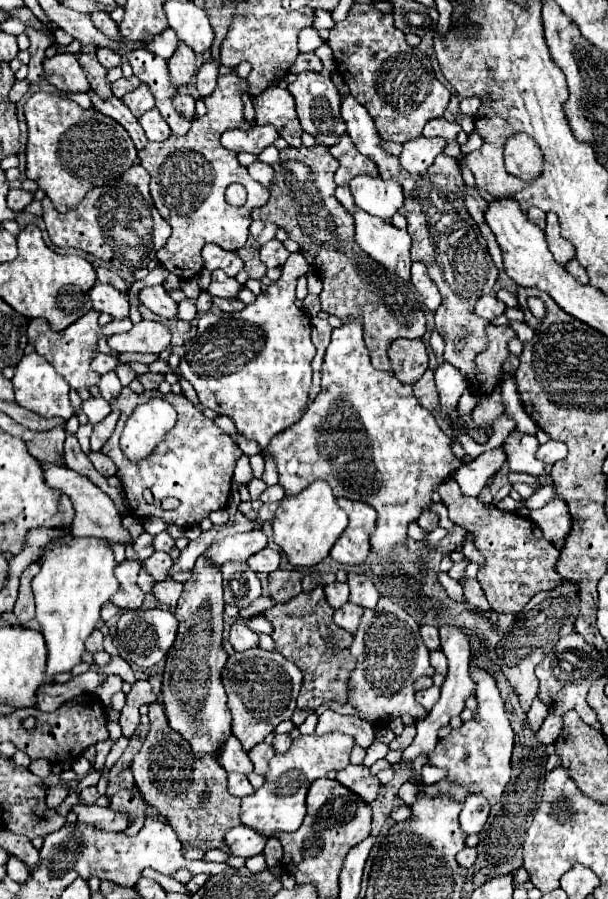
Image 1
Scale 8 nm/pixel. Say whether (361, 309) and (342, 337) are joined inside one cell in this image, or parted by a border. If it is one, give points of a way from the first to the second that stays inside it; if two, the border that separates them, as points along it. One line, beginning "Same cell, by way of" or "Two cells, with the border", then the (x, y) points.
Two cells, with the border (344, 323), (350, 319), (360, 320), (363, 325), (363, 338), (369, 349), (371, 364), (377, 370), (394, 373)

